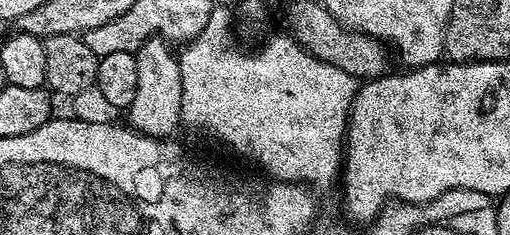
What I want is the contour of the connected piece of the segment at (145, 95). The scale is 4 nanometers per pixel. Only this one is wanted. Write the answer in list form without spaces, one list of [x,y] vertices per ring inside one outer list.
[[[149,37],[134,53],[136,59],[136,96],[128,110],[128,124],[138,133],[149,137],[169,138],[174,128],[182,125],[182,72],[178,62],[178,53],[175,46],[165,37]]]

